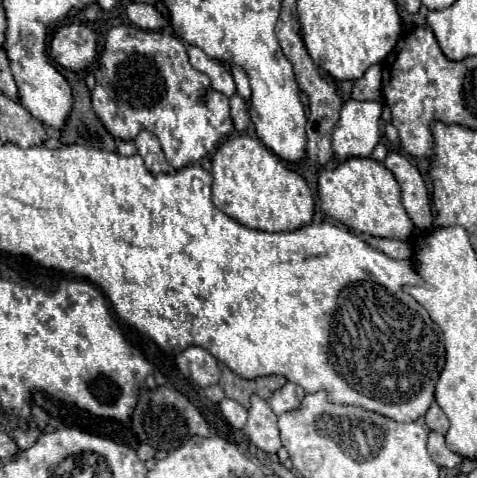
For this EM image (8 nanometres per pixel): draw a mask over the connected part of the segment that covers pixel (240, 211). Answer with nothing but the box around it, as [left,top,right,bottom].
[212,135,314,231]

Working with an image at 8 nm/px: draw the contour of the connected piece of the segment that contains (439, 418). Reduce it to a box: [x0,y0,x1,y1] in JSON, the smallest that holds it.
[424,403,448,433]

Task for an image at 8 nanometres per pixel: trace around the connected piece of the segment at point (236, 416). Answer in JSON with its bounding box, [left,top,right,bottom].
[220,399,246,429]

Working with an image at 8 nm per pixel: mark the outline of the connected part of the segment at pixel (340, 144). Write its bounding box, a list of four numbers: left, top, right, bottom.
[332,101,382,161]

